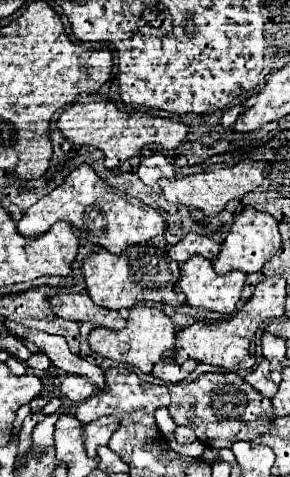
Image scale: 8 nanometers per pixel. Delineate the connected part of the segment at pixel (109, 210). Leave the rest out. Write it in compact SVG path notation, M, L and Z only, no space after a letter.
M88 164L74 168L66 176L62 186L54 188L42 200L30 206L16 226L22 236L40 236L58 220L70 222L76 230L84 234L84 238L106 248L112 254L120 254L126 250L126 246L132 244L144 244L166 230L162 216L154 208L144 206L140 200L124 198L110 192L106 182Z

